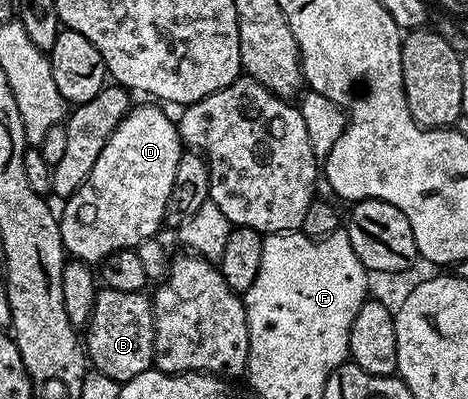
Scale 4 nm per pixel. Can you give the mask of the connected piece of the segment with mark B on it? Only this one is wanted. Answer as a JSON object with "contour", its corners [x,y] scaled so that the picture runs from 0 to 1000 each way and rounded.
{"contour":[[[216,722],[205,737],[205,767],[184,817],[184,832],[188,832],[188,845],[184,835],[184,895],[194,922],[259,960],[303,940],[329,915],[325,902],[329,880],[327,757],[318,747],[314,754],[308,742],[306,732],[280,734],[278,729]]]}

